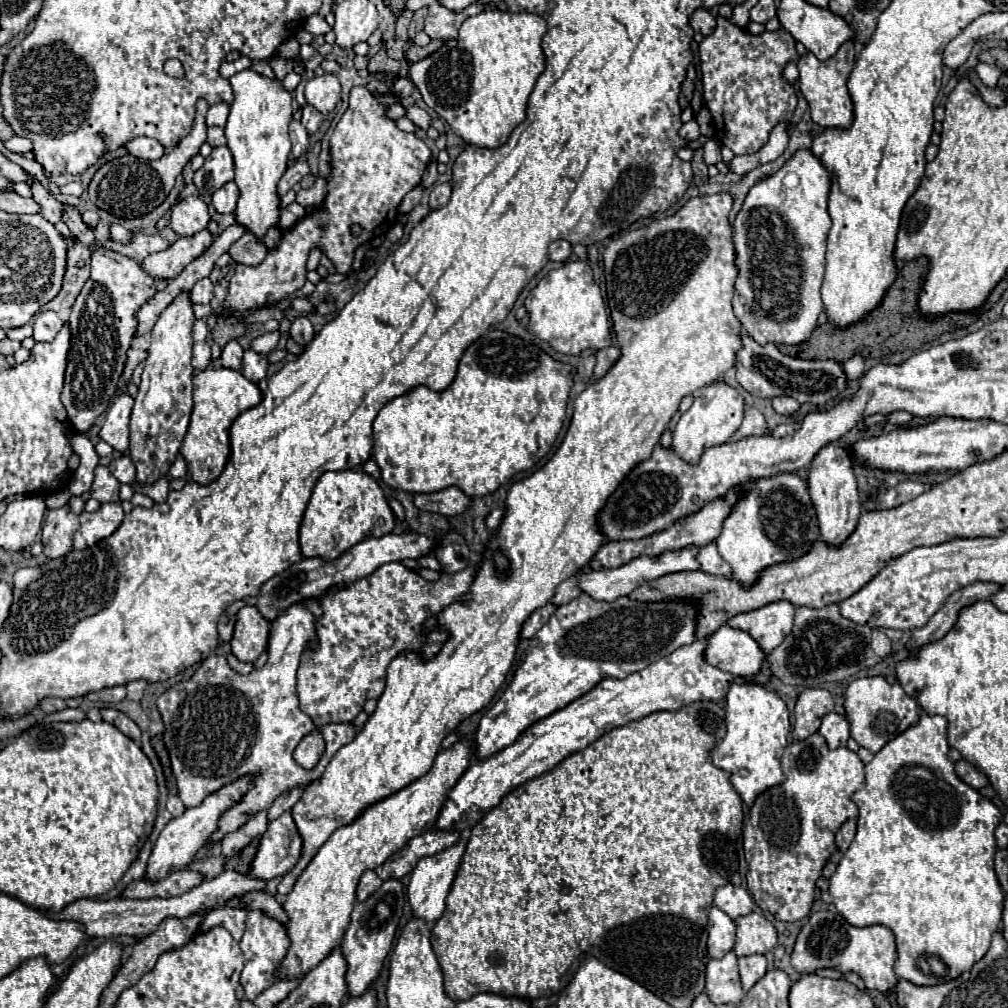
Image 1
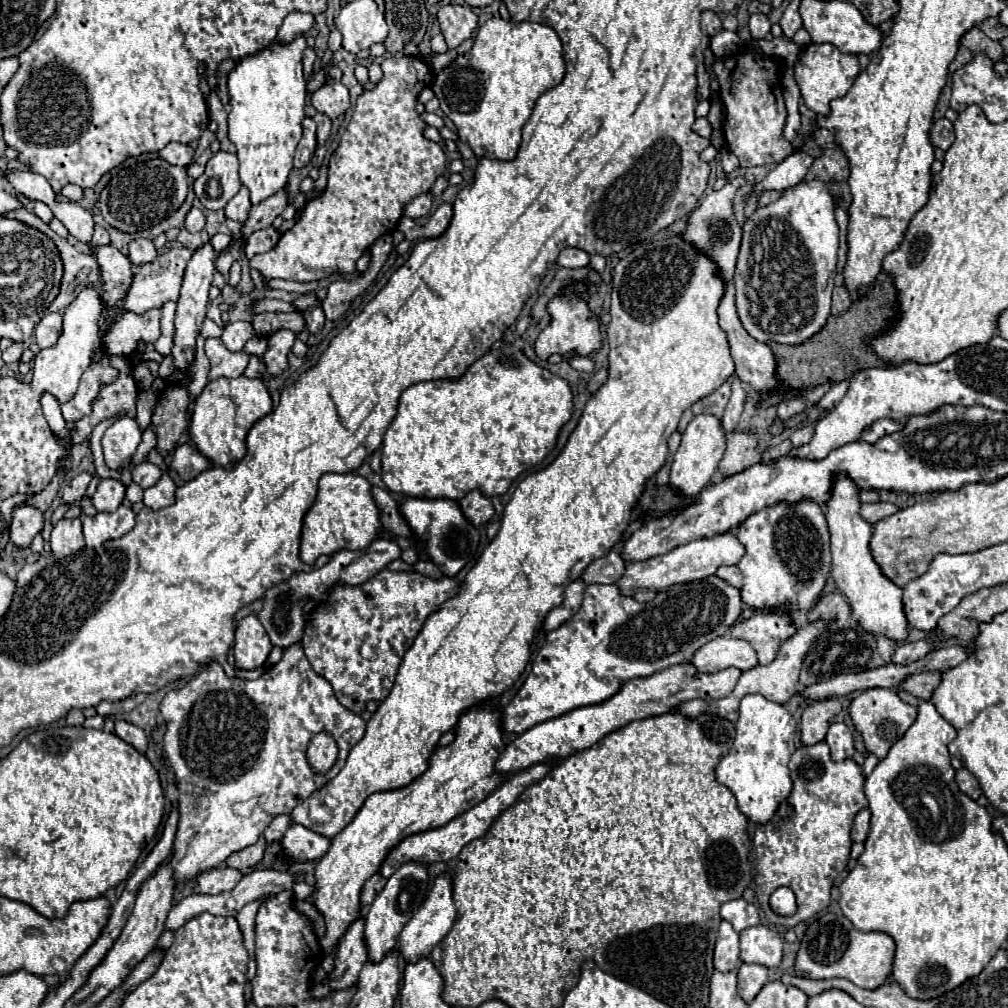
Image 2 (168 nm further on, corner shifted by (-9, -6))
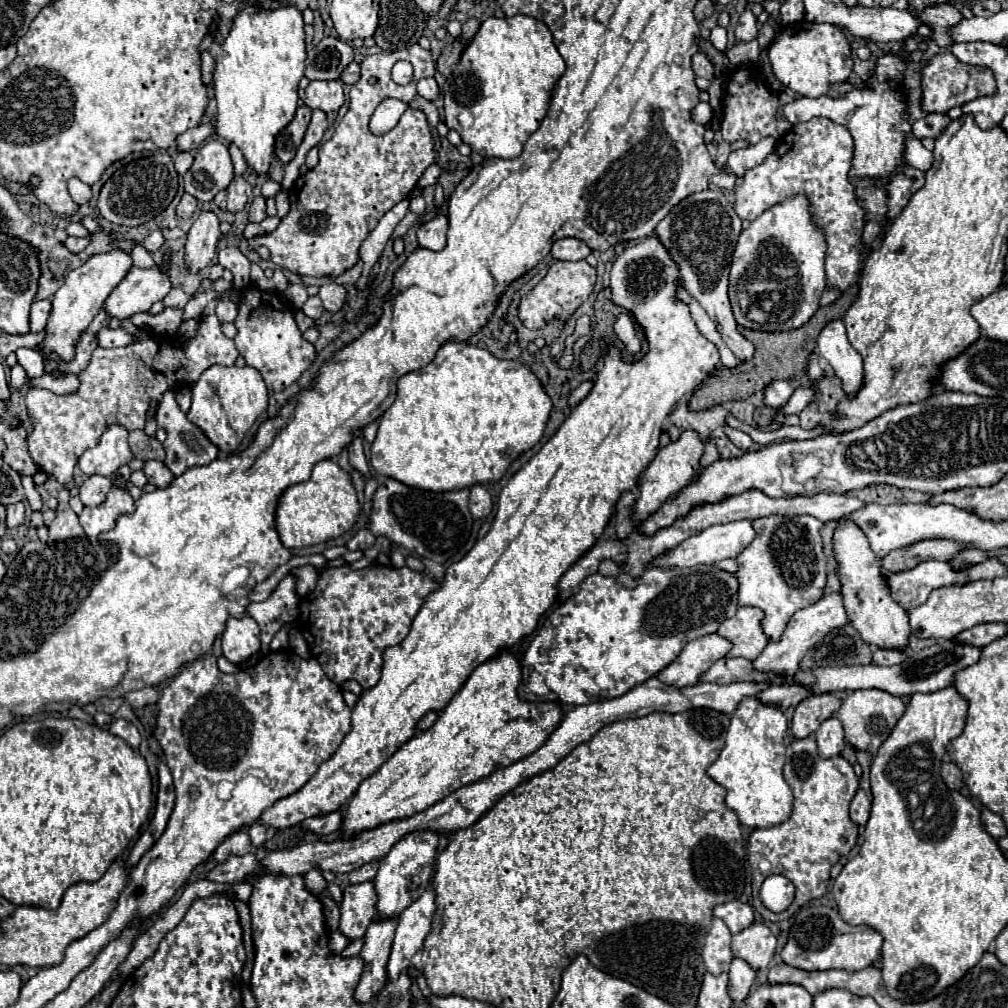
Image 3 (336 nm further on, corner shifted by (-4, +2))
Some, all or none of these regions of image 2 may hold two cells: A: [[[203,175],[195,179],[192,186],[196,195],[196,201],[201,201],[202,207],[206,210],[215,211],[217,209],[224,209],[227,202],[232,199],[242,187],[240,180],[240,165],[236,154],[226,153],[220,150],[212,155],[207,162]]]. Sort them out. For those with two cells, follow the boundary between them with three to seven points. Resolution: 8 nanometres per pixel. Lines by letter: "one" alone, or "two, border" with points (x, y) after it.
A: one

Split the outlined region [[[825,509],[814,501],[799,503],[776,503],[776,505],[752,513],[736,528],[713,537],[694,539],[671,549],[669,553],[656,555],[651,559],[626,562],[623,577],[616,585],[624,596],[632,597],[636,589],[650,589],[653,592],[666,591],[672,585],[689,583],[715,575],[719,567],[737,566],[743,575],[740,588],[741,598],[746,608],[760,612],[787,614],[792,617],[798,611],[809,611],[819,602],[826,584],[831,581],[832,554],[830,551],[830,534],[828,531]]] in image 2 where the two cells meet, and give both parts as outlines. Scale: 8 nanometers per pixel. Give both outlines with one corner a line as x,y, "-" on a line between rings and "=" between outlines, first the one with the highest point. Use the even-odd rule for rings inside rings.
814,501
776,503
752,513
736,528
746,550
737,563
743,575
740,588
746,608
787,614
809,611
831,581
832,554
825,509
=
729,530
727,533
713,537
694,539
685,545
671,549
669,553
656,555
645,561
626,562
623,577
619,578
616,585
619,586
620,592
628,597
632,597
633,592
641,588
650,589
653,592
666,591
672,585
689,583
715,575
719,567
737,566
745,553
744,545
739,541
736,532

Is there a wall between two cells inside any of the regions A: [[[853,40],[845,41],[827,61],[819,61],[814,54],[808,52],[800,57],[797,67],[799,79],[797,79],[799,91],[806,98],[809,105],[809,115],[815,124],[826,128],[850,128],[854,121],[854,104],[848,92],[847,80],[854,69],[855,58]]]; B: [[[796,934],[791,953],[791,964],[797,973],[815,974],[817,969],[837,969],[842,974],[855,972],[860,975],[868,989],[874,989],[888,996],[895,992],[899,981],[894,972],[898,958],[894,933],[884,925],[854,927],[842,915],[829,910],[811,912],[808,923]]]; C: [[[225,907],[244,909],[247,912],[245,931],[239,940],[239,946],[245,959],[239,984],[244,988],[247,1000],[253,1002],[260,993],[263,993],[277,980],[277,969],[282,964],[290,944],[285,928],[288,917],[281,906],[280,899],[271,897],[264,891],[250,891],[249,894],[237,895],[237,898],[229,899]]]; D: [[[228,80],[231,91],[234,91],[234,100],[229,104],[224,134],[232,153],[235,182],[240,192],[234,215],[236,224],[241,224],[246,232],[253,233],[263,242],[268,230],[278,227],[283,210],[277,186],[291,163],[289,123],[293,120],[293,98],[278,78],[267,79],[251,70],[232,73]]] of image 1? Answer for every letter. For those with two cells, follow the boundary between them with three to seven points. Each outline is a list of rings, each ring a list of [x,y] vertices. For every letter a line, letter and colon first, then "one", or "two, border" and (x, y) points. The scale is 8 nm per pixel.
A: one
B: one
C: two, border (247, 912), (254, 909), (261, 910), (284, 924)
D: one

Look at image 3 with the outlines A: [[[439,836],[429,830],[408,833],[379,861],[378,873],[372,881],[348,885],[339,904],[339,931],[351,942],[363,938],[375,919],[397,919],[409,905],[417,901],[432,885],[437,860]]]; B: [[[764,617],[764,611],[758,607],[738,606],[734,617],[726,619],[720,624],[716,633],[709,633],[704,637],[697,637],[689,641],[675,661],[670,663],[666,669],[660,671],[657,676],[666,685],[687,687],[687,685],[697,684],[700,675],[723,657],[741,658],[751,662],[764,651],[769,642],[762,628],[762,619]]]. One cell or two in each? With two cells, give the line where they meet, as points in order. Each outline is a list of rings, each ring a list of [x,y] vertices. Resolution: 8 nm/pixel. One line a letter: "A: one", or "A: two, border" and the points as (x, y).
A: two, border (371, 881), (376, 897), (374, 904), (376, 918)
B: two, border (716, 633), (724, 636), (731, 642), (732, 646), (726, 656)

